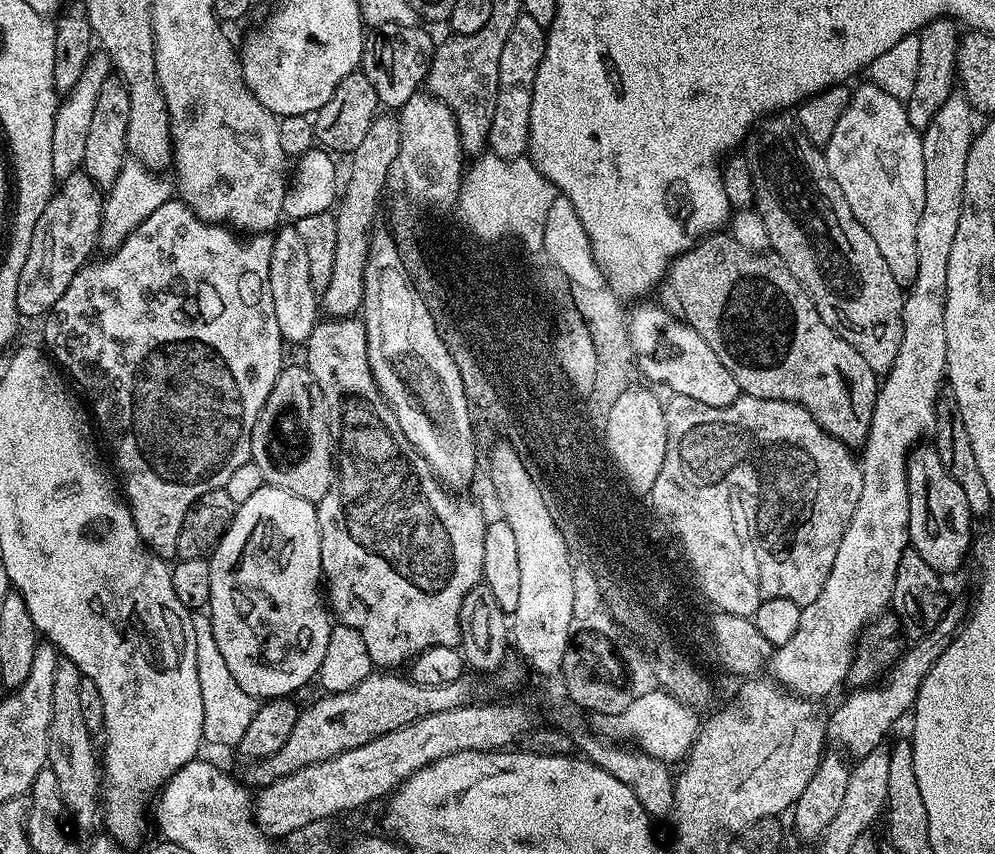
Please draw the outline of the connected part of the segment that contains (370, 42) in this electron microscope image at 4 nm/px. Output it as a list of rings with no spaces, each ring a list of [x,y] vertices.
[[[387,24],[371,29],[364,38],[364,53],[360,68],[370,78],[374,94],[385,109],[399,110],[415,92],[425,87],[432,65],[434,39],[424,26],[398,26]]]

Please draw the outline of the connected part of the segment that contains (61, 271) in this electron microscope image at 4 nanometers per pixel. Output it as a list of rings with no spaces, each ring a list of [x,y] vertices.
[[[72,186],[57,187],[50,202],[46,202],[46,210],[38,214],[38,226],[34,226],[34,238],[30,238],[30,254],[26,254],[26,266],[18,274],[16,305],[21,317],[43,317],[66,294],[74,274],[89,263],[91,252],[97,251],[105,197],[95,186],[68,187]]]

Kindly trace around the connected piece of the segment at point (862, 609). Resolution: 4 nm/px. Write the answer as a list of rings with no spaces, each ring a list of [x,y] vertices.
[[[854,512],[854,518],[850,518],[850,526],[846,526],[846,534],[842,534],[842,542],[838,542],[838,554],[834,554],[834,566],[830,566],[830,574],[826,578],[826,582],[822,586],[822,592],[818,594],[818,598],[814,598],[814,602],[810,602],[806,607],[800,609],[800,621],[798,628],[794,631],[794,636],[790,638],[784,645],[777,647],[773,651],[770,661],[770,669],[776,677],[774,677],[777,685],[783,686],[787,691],[805,698],[817,698],[816,696],[828,696],[836,687],[847,679],[848,667],[852,665],[852,657],[857,640],[860,638],[860,632],[865,628],[871,620],[875,620],[889,607],[892,591],[894,590],[894,578],[898,574],[898,562],[902,558],[905,548],[909,547],[908,538],[908,519],[910,512],[904,512],[904,516],[858,516],[858,512]]]

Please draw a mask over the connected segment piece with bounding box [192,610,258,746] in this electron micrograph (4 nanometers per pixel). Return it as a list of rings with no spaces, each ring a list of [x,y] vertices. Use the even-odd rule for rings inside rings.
[[[193,611],[192,621],[194,650],[198,662],[198,686],[202,689],[202,730],[205,741],[209,745],[239,745],[242,734],[246,734],[246,726],[254,722],[254,714],[258,710],[257,697],[246,694],[246,690],[242,690],[242,686],[234,682],[234,674],[230,674],[230,669],[222,659],[222,650],[218,650],[218,642],[214,642],[214,626],[207,611]]]

